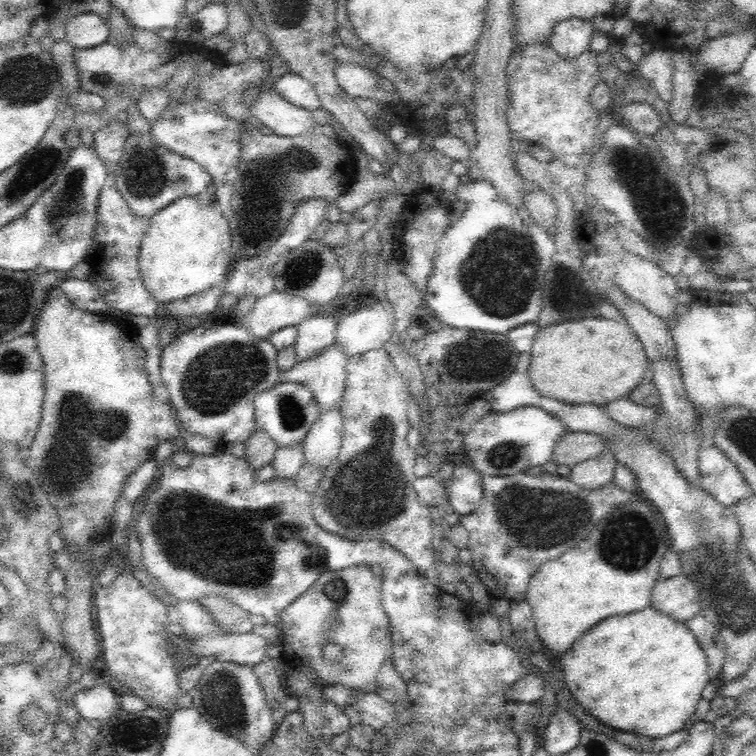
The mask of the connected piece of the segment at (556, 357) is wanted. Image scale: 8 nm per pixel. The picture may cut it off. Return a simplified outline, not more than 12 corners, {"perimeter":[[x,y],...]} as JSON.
{"perimeter":[[626,320],[542,326],[542,396],[604,406],[651,370]]}

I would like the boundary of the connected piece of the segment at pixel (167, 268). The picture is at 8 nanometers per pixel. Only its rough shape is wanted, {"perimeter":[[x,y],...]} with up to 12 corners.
{"perimeter":[[206,196],[158,210],[139,275],[158,303],[224,287],[228,220]]}

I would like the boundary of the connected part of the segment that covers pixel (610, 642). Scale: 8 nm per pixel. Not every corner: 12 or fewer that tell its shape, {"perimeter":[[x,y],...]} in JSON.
{"perimeter":[[650,606],[559,656],[606,726],[685,733],[709,683],[684,622]]}

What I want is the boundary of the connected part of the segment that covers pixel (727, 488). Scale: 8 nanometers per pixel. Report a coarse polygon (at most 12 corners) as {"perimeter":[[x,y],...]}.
{"perimeter":[[714,444],[700,448],[699,485],[722,506],[753,494]]}

